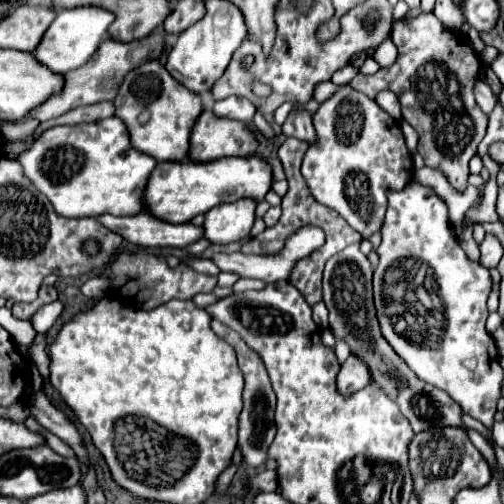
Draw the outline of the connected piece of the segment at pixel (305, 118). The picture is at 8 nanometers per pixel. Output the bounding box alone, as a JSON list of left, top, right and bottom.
[281,108,315,144]

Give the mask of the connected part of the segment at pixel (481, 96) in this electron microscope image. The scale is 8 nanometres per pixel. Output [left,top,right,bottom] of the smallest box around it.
[477,80,497,114]

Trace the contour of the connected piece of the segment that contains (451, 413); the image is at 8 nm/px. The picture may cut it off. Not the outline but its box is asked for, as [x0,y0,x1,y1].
[323,242,463,432]

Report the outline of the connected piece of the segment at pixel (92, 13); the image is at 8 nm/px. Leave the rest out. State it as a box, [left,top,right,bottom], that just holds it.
[35,6,115,74]

